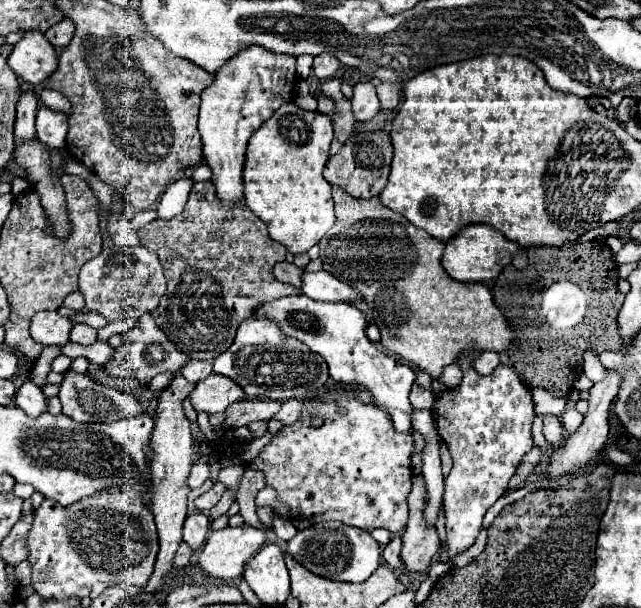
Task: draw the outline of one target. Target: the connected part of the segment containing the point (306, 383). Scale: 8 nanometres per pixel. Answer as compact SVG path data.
M251 314L241 322L235 342L227 352L215 358L213 372L235 380L247 398L261 398L267 402L287 402L291 398L303 400L325 388L329 382L327 364L319 354L311 352L303 342L285 336L277 322L257 314Z

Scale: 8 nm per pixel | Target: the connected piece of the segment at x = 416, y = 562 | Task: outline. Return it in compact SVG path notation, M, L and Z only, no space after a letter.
M423 476L413 478L413 490L409 494L409 522L403 532L403 562L407 570L421 572L427 570L431 560L439 554L441 540L437 534L437 528L425 522L423 510L425 510L425 498L427 488L423 482Z

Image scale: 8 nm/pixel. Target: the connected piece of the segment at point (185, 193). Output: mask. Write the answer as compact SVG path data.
M189 178L175 180L165 190L165 194L161 196L161 200L157 204L159 218L175 218L185 208L185 202L187 202L191 190L193 190L193 182Z

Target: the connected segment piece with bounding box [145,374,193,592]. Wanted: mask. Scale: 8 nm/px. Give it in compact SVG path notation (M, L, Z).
M177 374L171 380L171 384L161 392L155 410L155 428L151 436L151 448L153 448L151 470L155 472L155 504L151 506L151 512L155 516L157 534L159 534L159 556L155 562L155 572L145 586L147 592L157 592L173 576L171 564L177 546L181 544L181 530L187 516L187 494L189 494L189 488L183 488L183 480L187 480L187 470L193 464L191 422L184 413L183 400L189 396L191 388L193 384L185 380L181 374Z

